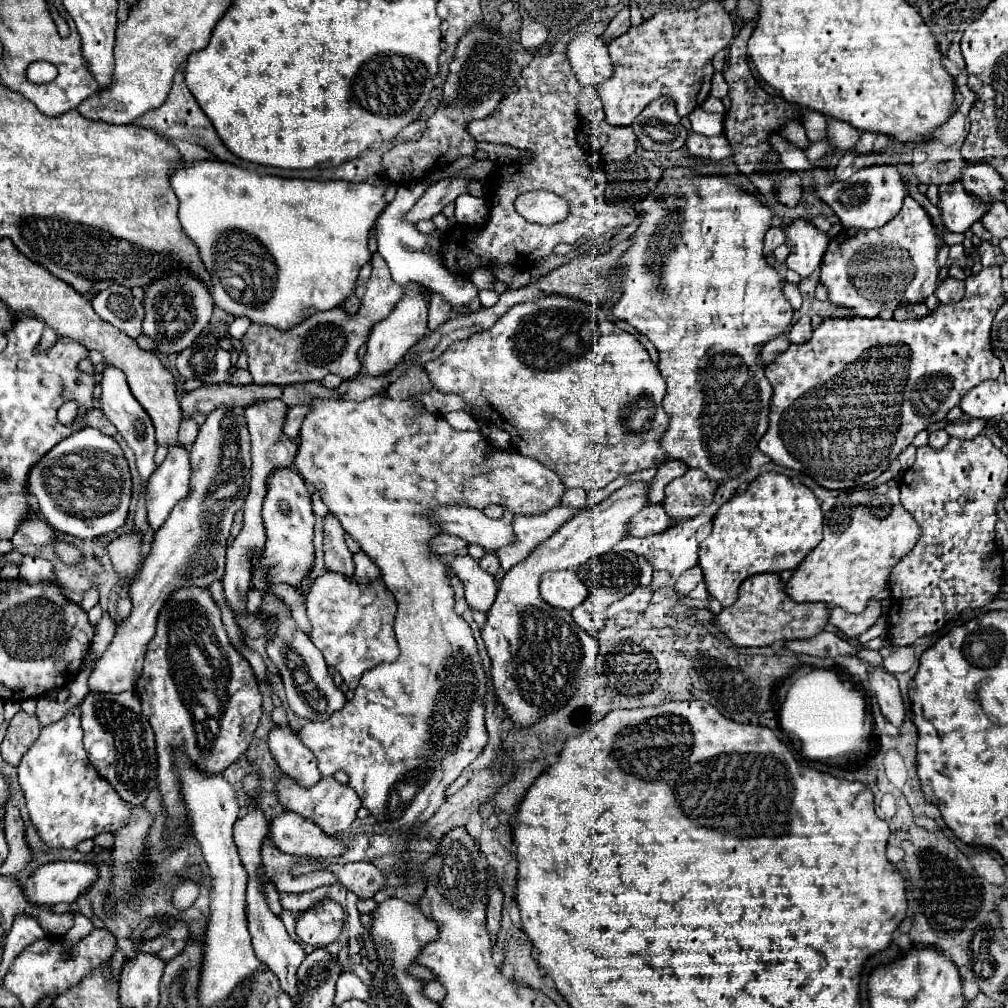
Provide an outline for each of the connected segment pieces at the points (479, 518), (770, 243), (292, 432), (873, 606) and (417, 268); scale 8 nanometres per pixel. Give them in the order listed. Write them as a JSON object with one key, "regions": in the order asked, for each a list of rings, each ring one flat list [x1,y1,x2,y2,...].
{"regions":[[[445,505,435,511,441,533,451,533,483,547,485,551,497,551,515,541,511,527,513,513,505,513,501,519,489,519,479,509,467,509,457,505]],[[781,225,771,227,771,229,767,231,767,235,765,235,765,251,767,251,767,253,775,251,781,243,785,243,785,239,787,239,787,233,783,231]],[[297,405,293,407,293,411,287,413,287,421,285,421,285,435,289,435,291,439,295,439,299,435,299,429,301,429,301,423,305,419,305,415,309,413,309,405]],[[871,599,869,601,869,607,855,615,855,613,847,613,843,609,831,609,831,619,829,623,835,625,837,629,841,629,847,637,859,637,861,633,865,633,869,627,873,627,877,623,877,619,883,615,883,609,881,609,881,601,877,599]],[[419,179,413,185,401,185,395,199,385,207,385,211,379,215,377,223,375,223,375,235,377,235,377,243,379,243,379,253,385,259,385,263,391,269,393,281,399,285,407,285,407,283,419,283,423,287,427,287,433,293,439,293,451,307,453,311,457,311,459,315,463,315,471,303,473,297,477,297,477,287,467,279,459,279,455,277,451,271,447,271,441,263,441,237,443,233,435,231,435,235,423,235,415,229,415,225,405,223,403,215,417,203,417,199,425,193,427,189,427,181]]]}

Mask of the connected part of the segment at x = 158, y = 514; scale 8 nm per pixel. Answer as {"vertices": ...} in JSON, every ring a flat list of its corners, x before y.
{"vertices":[[169,447,165,463,147,481,145,505,151,529,157,531,169,517,169,511,187,495,189,475,189,451,185,447]]}

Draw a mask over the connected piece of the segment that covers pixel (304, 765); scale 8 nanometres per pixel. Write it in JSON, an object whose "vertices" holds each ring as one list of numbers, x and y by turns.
{"vertices":[[275,727,269,733,269,749,281,771,301,787,309,789,321,779,313,753,301,743,299,735,291,731,291,727]]}

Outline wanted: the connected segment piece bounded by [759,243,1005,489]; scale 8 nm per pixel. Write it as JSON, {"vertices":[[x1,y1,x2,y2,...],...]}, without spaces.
{"vertices":[[981,243,979,245,979,255,981,255,981,271,967,277,965,285,965,297,959,303,951,303,951,305,939,305,931,315,917,319,917,321,883,321,883,319,861,319,861,317,845,317,845,319,825,319,815,331,811,341,801,343,801,345,791,345,785,353,781,353,773,363,769,363,765,367,765,375,773,385,773,399,771,399,771,413,769,413,769,429,763,435,759,449,771,457,771,461,775,461,781,467,799,471,807,477,811,477,817,485,825,487,825,489,855,489,859,485,867,485,873,479,877,479,889,465,893,459,897,459,899,453,903,453,913,437,927,429,931,423,937,423,941,419,945,419,947,411,957,407,961,397,965,395,965,391,973,389,977,383,987,381,987,379,997,379,1001,375,1001,361,993,355,993,347,991,347,991,323,993,317,997,313,997,307,1001,307,1001,303,1005,303,1005,295,1001,291,1001,275,999,275,999,267,995,263,995,253,993,253,993,245,991,243]]}

